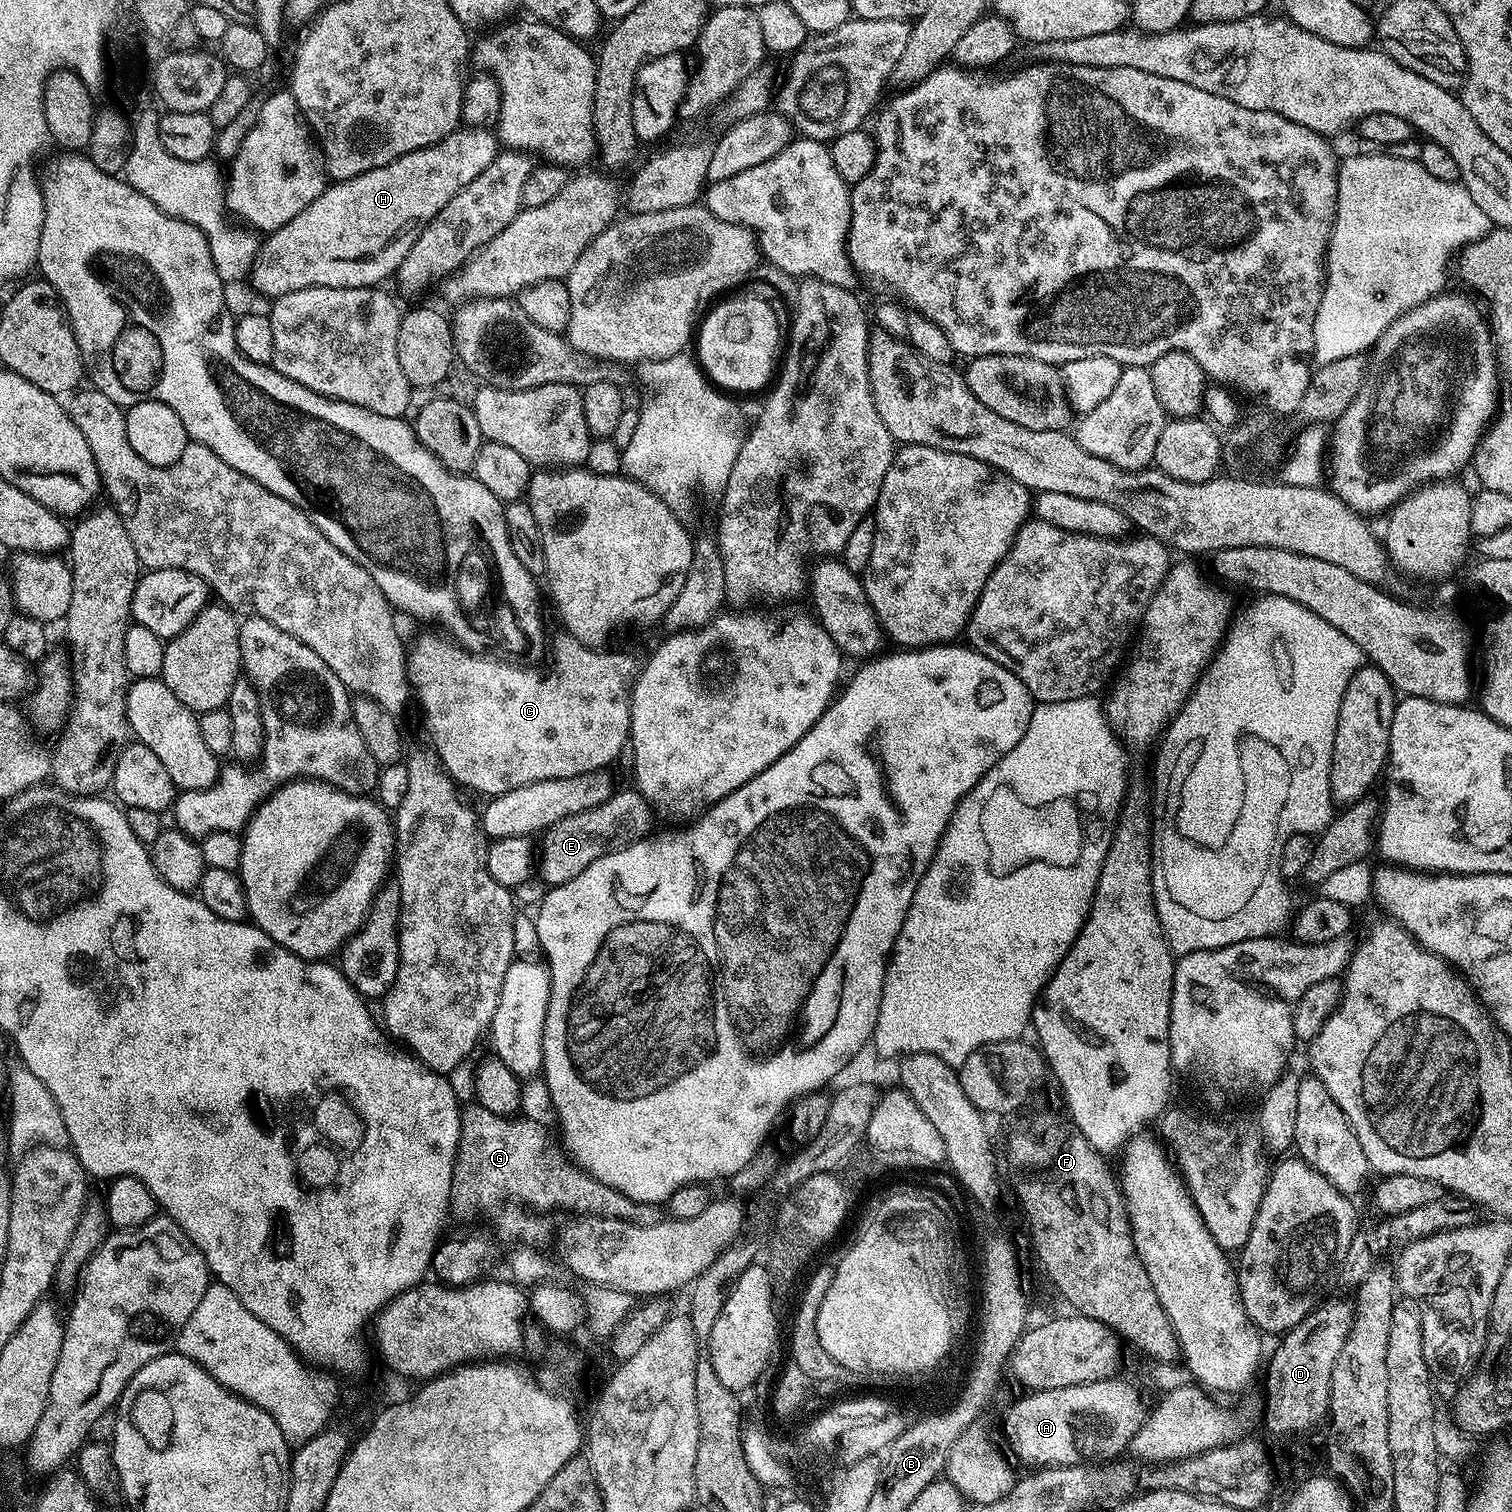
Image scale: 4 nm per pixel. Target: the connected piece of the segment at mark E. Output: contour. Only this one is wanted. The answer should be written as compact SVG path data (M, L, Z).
M613 791L612 797L602 806L594 806L590 810L582 810L582 814L570 814L570 818L562 818L562 822L554 822L554 826L542 833L538 840L538 876L545 880L545 885L555 886L576 880L590 862L602 858L611 852L630 846L635 840L642 840L653 831L653 810L639 791Z

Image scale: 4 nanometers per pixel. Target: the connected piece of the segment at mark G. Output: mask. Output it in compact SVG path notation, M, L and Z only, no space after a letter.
M477 1102L469 1103L460 1114L460 1141L452 1175L452 1204L488 1216L502 1235L516 1240L512 1242L527 1241L524 1239L535 1226L539 1212L560 1211L581 1216L605 1216L634 1222L638 1226L654 1226L662 1218L661 1205L638 1202L626 1193L614 1190L614 1186L598 1182L598 1178L594 1178L589 1169L581 1168L559 1143L556 1145L552 1141L550 1133L552 1132L547 1127L538 1122L525 1118L499 1117Z

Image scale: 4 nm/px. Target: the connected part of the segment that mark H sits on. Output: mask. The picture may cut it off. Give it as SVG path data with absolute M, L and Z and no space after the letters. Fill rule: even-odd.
M461 126L437 144L407 152L386 166L366 170L366 174L329 183L324 192L314 198L306 210L302 210L302 214L294 214L286 226L263 237L250 271L253 286L267 298L275 298L307 288L371 288L383 285L387 276L395 277L399 273L406 254L410 254L410 246L418 242L418 234L426 230L438 210L442 210L454 194L470 186L470 182L474 182L490 162L494 162L498 136L495 131L488 131L492 130Z

